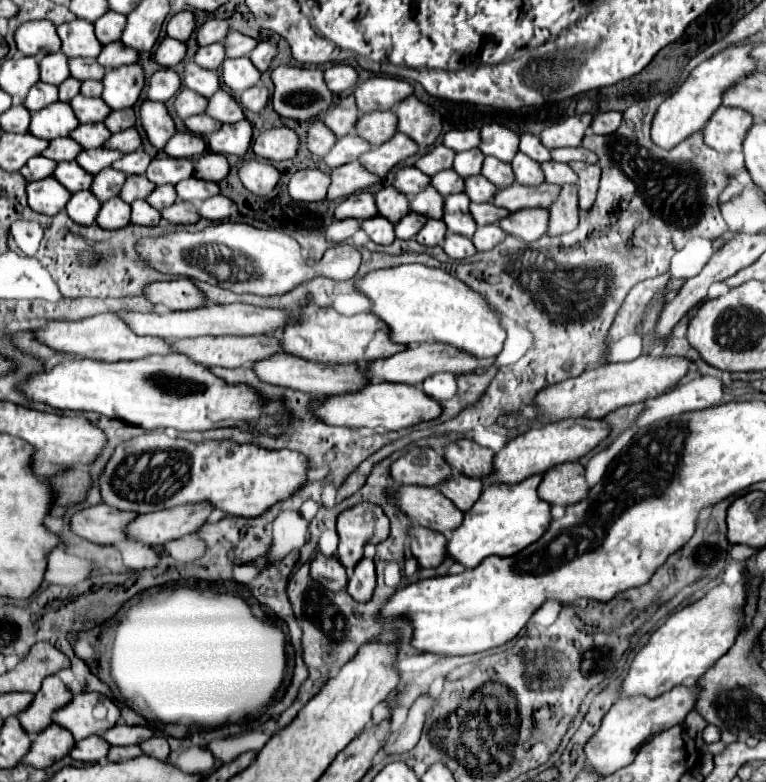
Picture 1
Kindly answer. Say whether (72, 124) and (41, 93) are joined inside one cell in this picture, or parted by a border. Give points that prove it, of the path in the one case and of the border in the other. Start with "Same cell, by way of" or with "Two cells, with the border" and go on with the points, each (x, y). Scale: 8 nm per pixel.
Two cells, with the border (31, 113), (38, 112), (38, 110), (42, 110), (42, 108), (50, 106), (50, 104), (55, 104), (59, 101)

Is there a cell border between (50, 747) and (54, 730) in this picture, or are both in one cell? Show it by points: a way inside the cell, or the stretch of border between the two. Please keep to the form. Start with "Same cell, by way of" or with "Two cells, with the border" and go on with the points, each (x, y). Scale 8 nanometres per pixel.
Same cell, by way of (46, 739)

